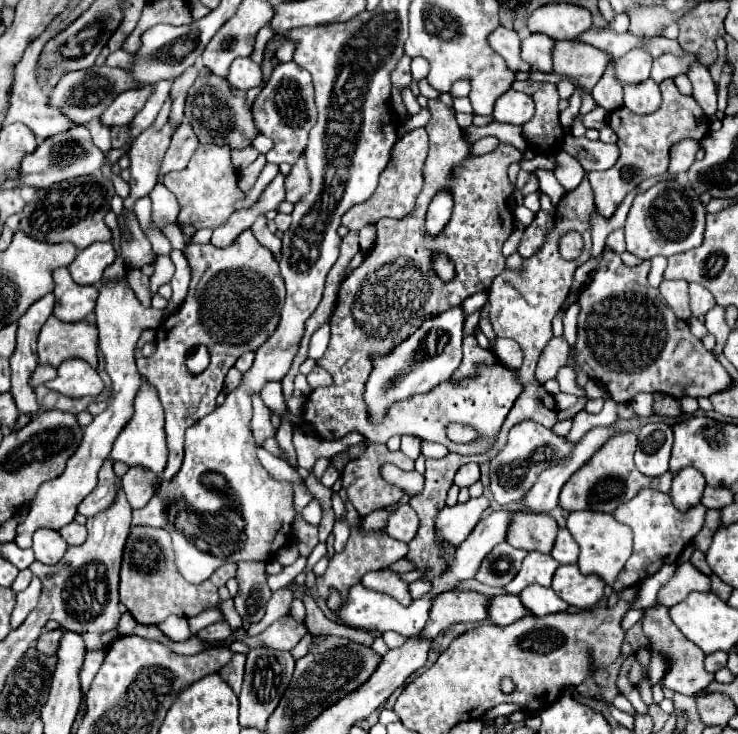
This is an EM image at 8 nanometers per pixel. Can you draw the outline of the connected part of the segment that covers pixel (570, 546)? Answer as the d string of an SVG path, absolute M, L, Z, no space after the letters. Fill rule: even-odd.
M559 529L551 557L559 563L577 563L577 555L579 555L579 547L575 545L571 533L567 529Z

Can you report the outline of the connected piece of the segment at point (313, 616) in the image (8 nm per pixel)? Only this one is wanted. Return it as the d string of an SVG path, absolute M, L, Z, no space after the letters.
M303 597L303 603L305 603L305 609L307 609L307 615L305 615L305 627L309 629L311 635L319 635L319 633L329 633L329 635L335 635L335 637L345 637L345 639L351 639L355 643L363 643L367 647L373 645L373 637L365 631L357 631L357 629L351 629L347 625L339 625L331 619L327 619L327 615L317 607L317 603L311 599L311 597Z

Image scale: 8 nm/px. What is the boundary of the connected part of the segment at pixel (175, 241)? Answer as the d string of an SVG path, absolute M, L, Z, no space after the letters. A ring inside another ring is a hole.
M167 225L167 229L165 229L165 233L163 233L163 235L171 241L173 249L179 249L179 251L183 251L183 253L185 253L185 249L187 249L187 241L185 241L183 233L181 233L175 225Z

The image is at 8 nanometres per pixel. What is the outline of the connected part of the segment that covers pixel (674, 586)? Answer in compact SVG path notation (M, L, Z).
M685 561L681 565L677 565L675 575L661 587L661 591L655 599L655 607L657 605L673 607L679 601L683 601L687 597L687 593L691 593L691 591L709 591L709 589L711 589L709 577L703 575L689 561Z

